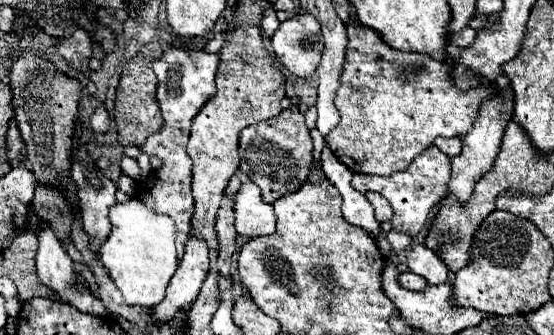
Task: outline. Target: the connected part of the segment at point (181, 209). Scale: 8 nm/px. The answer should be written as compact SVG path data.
M171 47L155 63L153 71L157 75L157 101L165 119L165 125L159 133L151 135L143 145L143 151L149 155L159 155L163 159L161 169L149 175L141 189L139 199L153 209L155 213L165 213L175 221L177 257L182 259L185 243L191 231L193 215L193 197L191 197L191 157L187 155L187 141L191 133L191 123L203 105L215 93L215 71L219 65L217 53L207 53L201 47Z

